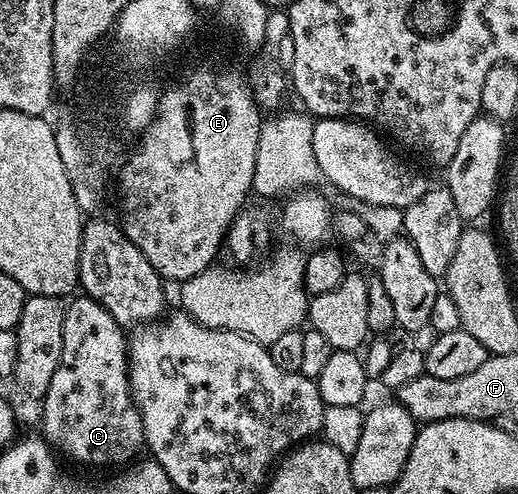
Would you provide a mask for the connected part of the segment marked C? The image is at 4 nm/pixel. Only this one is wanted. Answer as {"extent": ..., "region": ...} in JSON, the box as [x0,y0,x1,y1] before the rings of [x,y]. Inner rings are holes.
{"extent":[40,294,145,468],"region":[[[77,294],[72,301],[73,303],[69,302],[64,309],[62,361],[58,361],[58,369],[54,369],[54,378],[50,380],[50,389],[46,389],[42,400],[44,406],[40,411],[40,427],[44,430],[42,438],[65,460],[68,458],[76,463],[93,463],[96,467],[119,468],[121,465],[131,464],[145,446],[144,419],[136,408],[128,384],[126,331],[118,321],[114,321],[114,317],[110,317],[110,313],[106,313],[102,305],[98,305],[98,301],[94,301],[89,295]]]}

